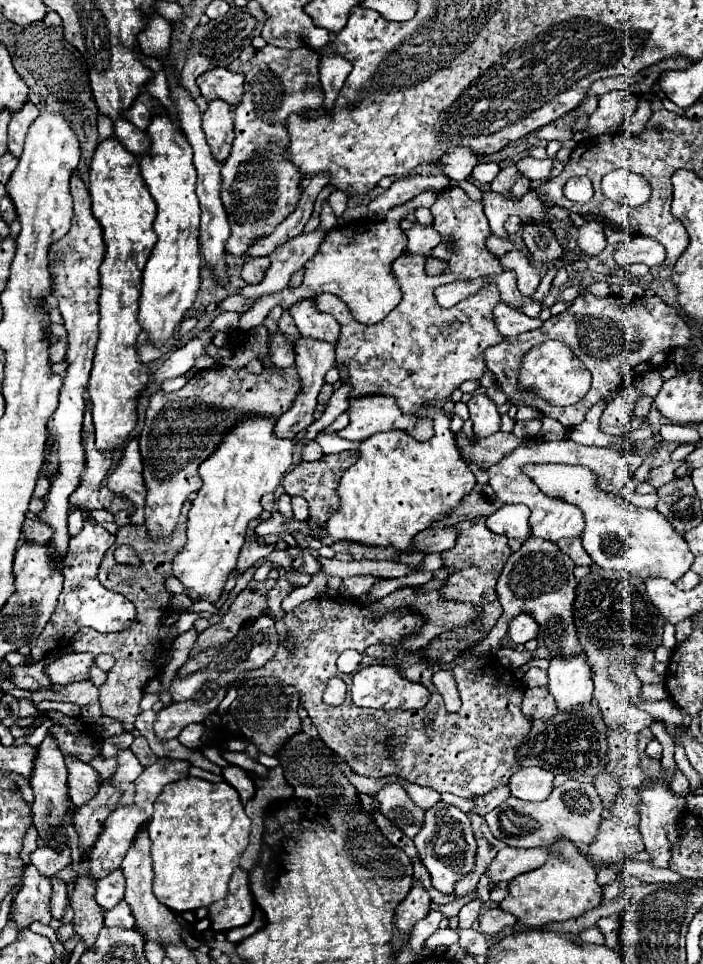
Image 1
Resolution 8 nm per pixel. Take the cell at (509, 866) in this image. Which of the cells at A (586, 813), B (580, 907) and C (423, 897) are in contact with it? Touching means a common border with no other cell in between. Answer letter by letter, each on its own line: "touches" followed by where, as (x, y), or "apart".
A: touches (527, 848)
B: touches (532, 869)
C: apart

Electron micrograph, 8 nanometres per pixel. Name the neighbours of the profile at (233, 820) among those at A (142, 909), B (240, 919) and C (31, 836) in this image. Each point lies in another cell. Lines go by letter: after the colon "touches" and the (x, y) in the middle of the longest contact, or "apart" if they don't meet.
A: touches (152, 877)
B: touches (227, 888)
C: apart

